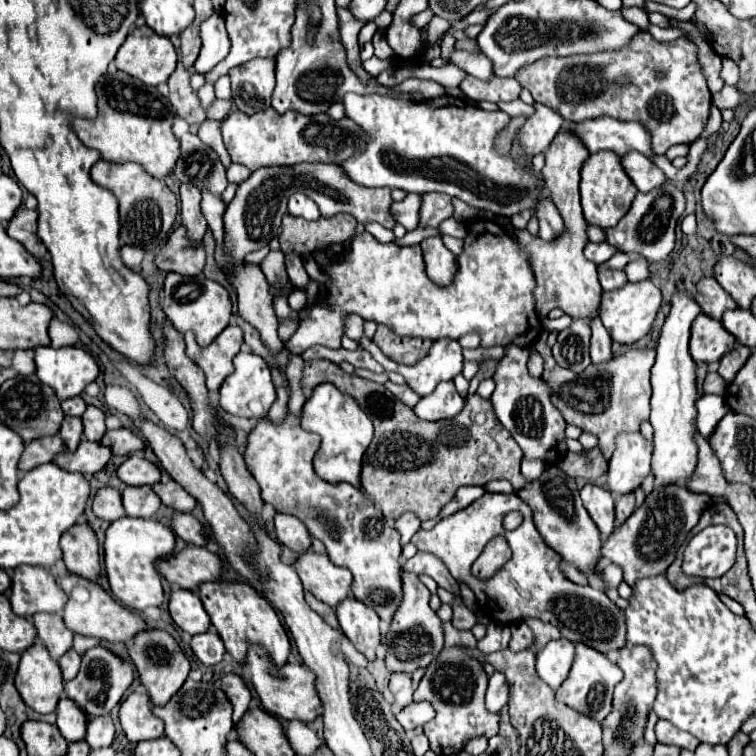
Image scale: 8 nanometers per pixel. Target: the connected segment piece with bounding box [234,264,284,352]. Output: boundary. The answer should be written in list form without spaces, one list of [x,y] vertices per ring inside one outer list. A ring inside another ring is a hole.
[[[242,264],[238,270],[238,282],[234,282],[238,292],[238,312],[244,320],[248,320],[262,336],[264,344],[278,352],[284,348],[284,342],[278,338],[278,320],[274,316],[272,294],[268,290],[268,280],[262,274],[260,266]]]

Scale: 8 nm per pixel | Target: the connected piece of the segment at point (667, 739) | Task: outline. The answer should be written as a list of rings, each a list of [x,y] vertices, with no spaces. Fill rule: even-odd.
[[[658,720],[658,724],[656,724],[656,738],[662,744],[672,744],[672,746],[686,748],[686,750],[696,750],[696,746],[700,744],[692,734],[686,734],[686,732],[678,730],[674,724],[670,724],[666,720]]]

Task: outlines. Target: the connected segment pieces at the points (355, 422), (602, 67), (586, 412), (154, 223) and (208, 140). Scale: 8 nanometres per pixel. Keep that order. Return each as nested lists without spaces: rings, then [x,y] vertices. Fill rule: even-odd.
[[[318,384],[312,392],[312,398],[304,404],[302,428],[316,432],[322,438],[320,450],[314,458],[316,474],[330,484],[348,482],[354,488],[360,488],[362,456],[374,438],[374,428],[370,418],[354,402],[354,398],[342,394],[334,384]]]
[[[642,30],[634,34],[620,50],[604,50],[572,58],[542,58],[530,66],[524,66],[516,80],[530,90],[536,102],[560,110],[568,122],[584,122],[600,116],[640,122],[652,132],[652,148],[656,154],[664,154],[674,144],[692,144],[706,128],[712,102],[702,66],[698,62],[698,46],[684,36],[674,42],[656,42],[648,32]],[[620,78],[626,78],[628,82],[620,84]]]
[[[546,332],[534,342],[534,348],[544,358],[542,380],[550,388],[550,400],[560,410],[568,424],[582,428],[598,438],[598,448],[604,458],[610,460],[614,452],[614,438],[620,432],[634,432],[640,428],[642,420],[650,414],[650,368],[654,366],[654,350],[628,350],[622,356],[604,362],[602,366],[590,364],[582,374],[574,374],[560,368],[546,346]]]
[[[98,160],[92,166],[92,180],[114,192],[120,204],[120,242],[140,246],[142,250],[156,250],[166,242],[170,228],[176,220],[178,202],[164,180],[150,176],[136,162],[106,162]]]
[[[206,120],[206,122],[200,126],[200,130],[198,130],[198,136],[200,136],[200,140],[202,140],[204,144],[208,144],[210,148],[214,148],[214,150],[218,152],[218,156],[220,156],[220,162],[222,162],[226,168],[230,168],[232,160],[230,160],[230,156],[228,156],[228,152],[226,152],[226,148],[224,148],[224,144],[222,144],[220,122]]]

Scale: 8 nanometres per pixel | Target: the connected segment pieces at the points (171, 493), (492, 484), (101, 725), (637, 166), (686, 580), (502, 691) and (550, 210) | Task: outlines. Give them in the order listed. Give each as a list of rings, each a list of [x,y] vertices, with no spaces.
[[[172,478],[168,482],[156,482],[152,490],[160,496],[164,506],[170,506],[178,512],[192,512],[196,506],[196,500]]]
[[[493,480],[483,486],[486,492],[489,493],[514,493],[514,488],[506,480]]]
[[[110,716],[90,718],[84,740],[88,742],[88,746],[92,750],[94,748],[106,748],[106,746],[110,746],[112,740],[114,740],[114,724],[112,724]]]
[[[630,152],[626,156],[622,156],[622,166],[628,172],[630,180],[636,184],[636,188],[640,192],[650,192],[654,188],[660,188],[662,184],[668,182],[668,178],[664,176],[664,172],[646,156]]]
[[[676,558],[676,562],[666,570],[666,576],[668,576],[668,580],[670,580],[678,590],[684,590],[686,586],[701,582],[699,578],[688,577],[682,572],[682,568],[680,568],[680,560],[678,560],[678,558]]]
[[[494,674],[488,682],[488,690],[486,690],[486,710],[492,714],[498,714],[502,710],[502,706],[506,706],[508,702],[508,684],[506,678],[502,674]]]
[[[544,198],[536,206],[534,214],[540,218],[540,236],[538,238],[542,238],[544,242],[552,242],[552,240],[556,240],[558,236],[562,236],[566,232],[564,220],[562,220],[562,216],[560,216],[560,212],[554,206],[552,200]]]

